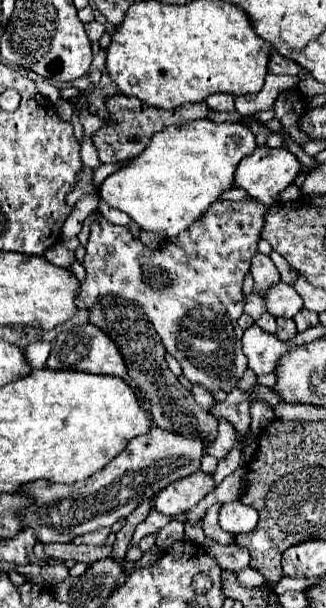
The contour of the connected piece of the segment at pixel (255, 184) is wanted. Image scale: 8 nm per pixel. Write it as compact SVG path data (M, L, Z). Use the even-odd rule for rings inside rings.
M258 147L252 155L240 161L234 177L236 187L242 187L264 205L272 205L274 195L286 189L300 173L300 161L288 149Z

